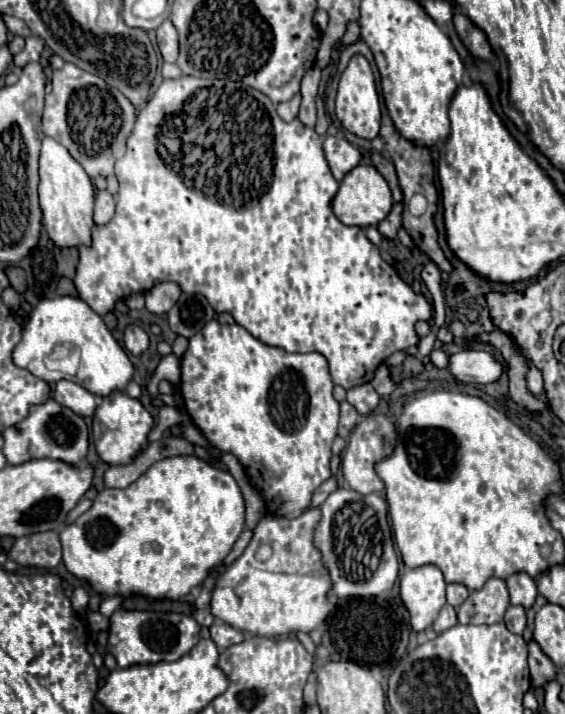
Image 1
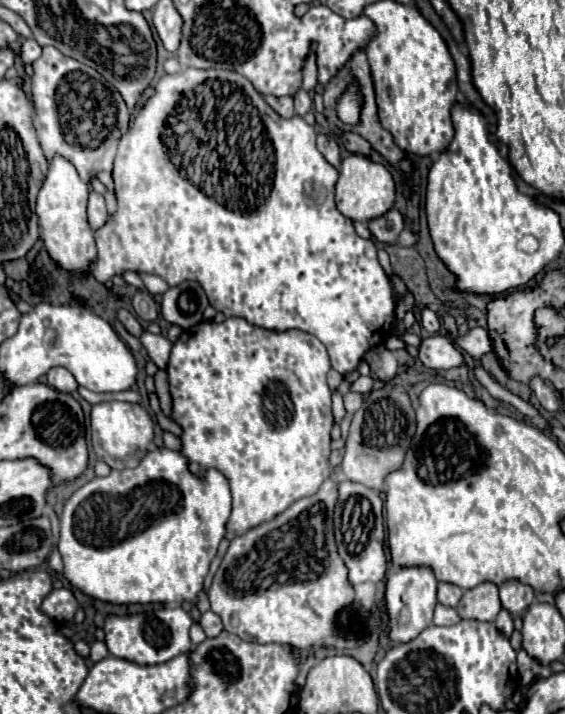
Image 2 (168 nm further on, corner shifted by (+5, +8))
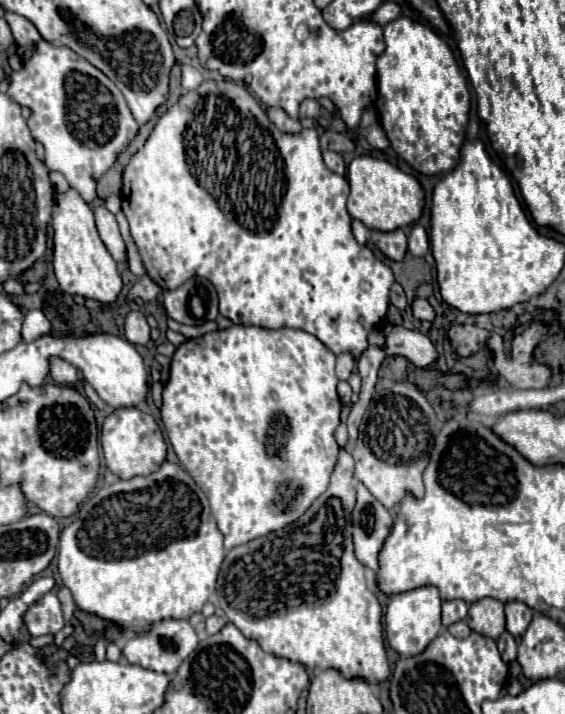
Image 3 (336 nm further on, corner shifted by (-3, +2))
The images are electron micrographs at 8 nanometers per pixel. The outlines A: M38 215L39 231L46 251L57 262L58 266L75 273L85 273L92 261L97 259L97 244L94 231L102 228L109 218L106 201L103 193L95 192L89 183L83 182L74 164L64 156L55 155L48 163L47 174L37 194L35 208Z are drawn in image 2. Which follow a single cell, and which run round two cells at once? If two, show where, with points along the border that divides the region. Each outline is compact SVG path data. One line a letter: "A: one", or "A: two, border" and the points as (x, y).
A: two, border (91, 189), (88, 192), (86, 202), (86, 219), (93, 231)

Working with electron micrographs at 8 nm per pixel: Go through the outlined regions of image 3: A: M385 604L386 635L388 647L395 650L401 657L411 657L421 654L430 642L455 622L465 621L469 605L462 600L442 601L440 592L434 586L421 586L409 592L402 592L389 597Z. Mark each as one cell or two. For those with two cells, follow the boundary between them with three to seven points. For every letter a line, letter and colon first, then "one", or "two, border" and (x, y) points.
A: two, border (443, 601), (440, 604), (440, 621), (444, 628)

